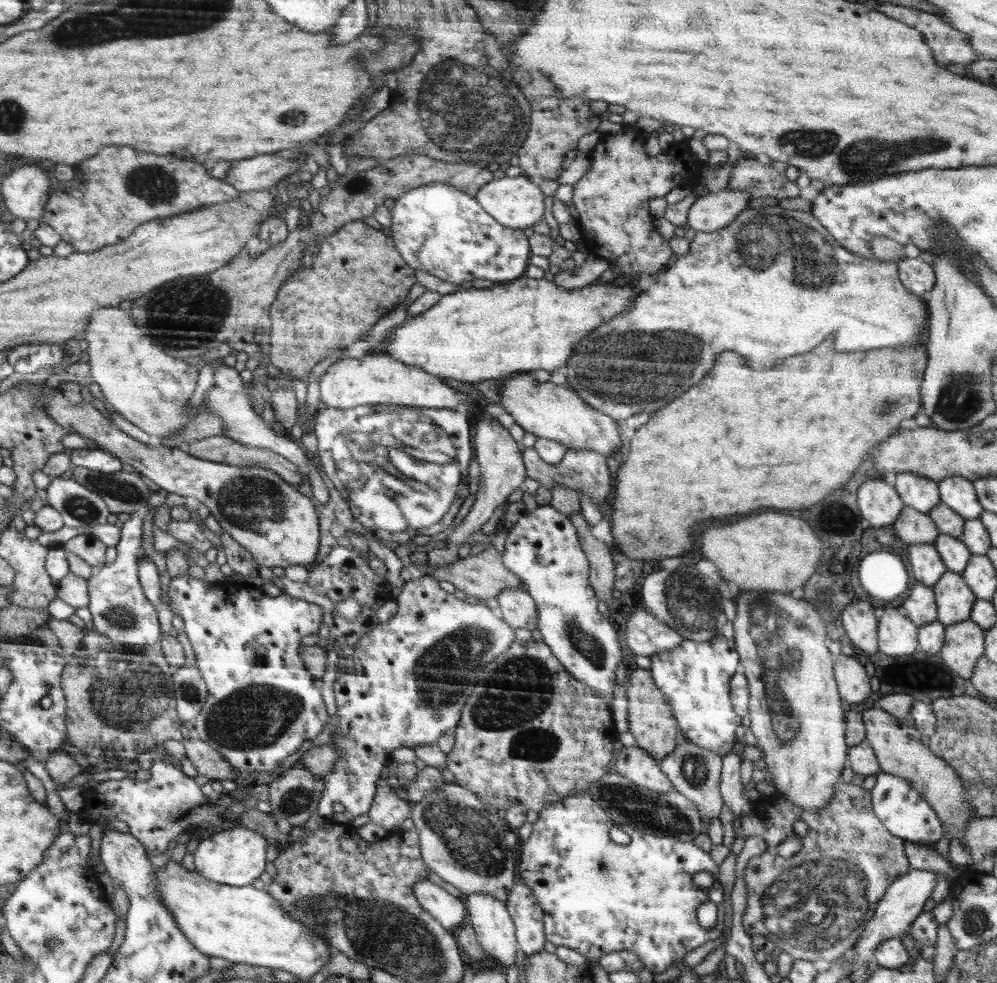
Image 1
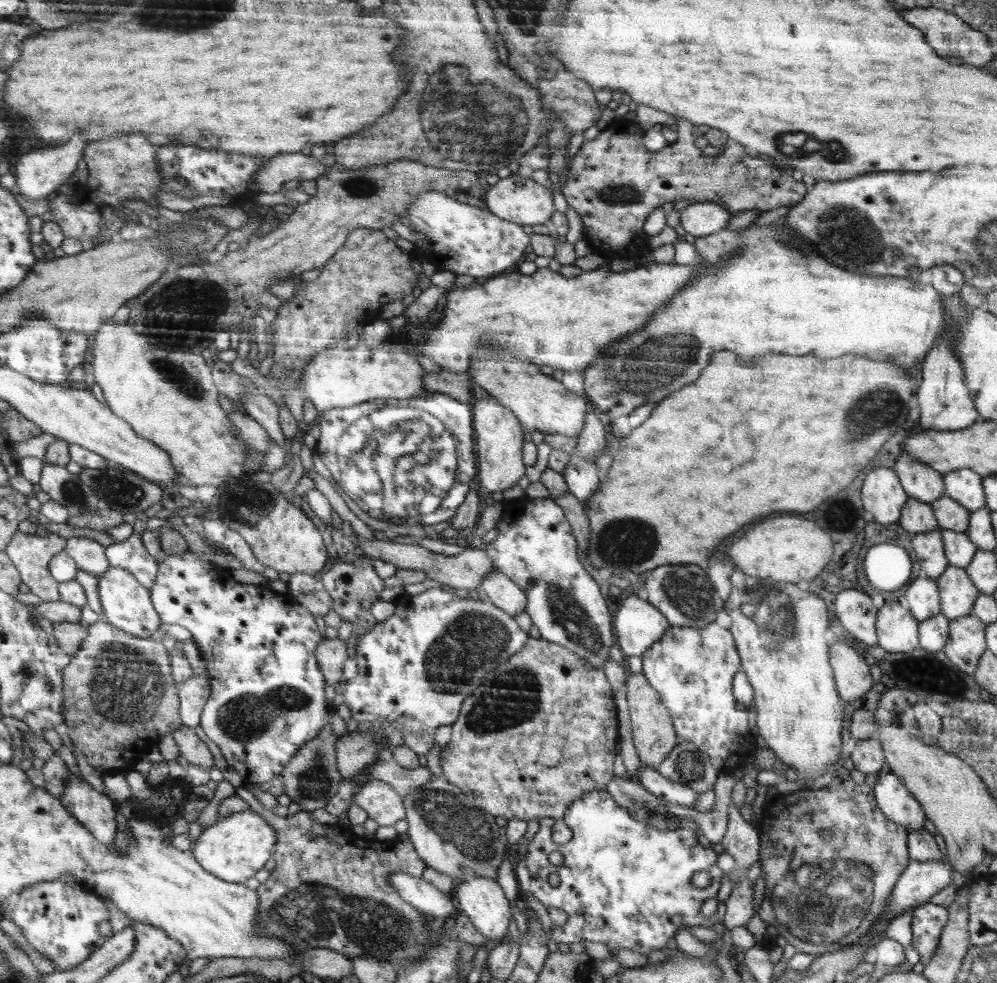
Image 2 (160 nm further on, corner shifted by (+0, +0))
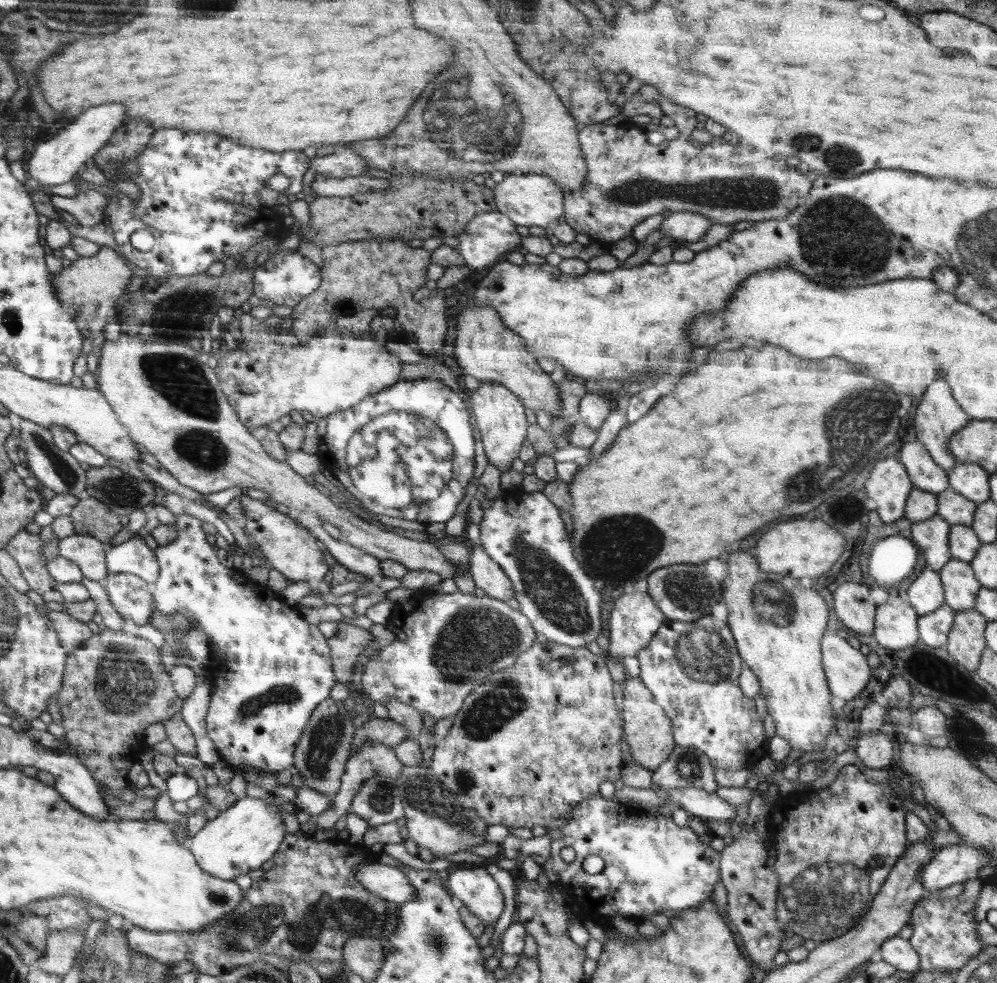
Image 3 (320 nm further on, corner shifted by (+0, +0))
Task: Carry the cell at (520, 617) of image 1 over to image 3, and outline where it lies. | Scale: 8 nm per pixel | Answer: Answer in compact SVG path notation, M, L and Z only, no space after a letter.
M471 545L469 571L475 586L482 588L488 596L498 600L509 600L516 594L513 581L505 569L495 561L480 545Z

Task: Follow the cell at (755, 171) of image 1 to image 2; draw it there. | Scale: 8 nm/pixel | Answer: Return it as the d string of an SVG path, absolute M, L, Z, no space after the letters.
M676 118L678 125L678 138L667 144L662 150L649 151L644 146L644 134L646 129L639 126L634 119L624 119L623 124L616 128L605 128L599 136L592 141L585 141L580 146L572 159L572 164L566 176L566 184L563 186L563 195L570 208L574 208L584 223L584 238L592 245L592 242L606 246L608 250L616 252L628 252L630 257L635 258L642 254L642 248L648 244L644 242L644 222L648 214L652 214L658 206L683 198L690 198L695 203L717 202L724 204L732 215L744 210L754 210L757 213L776 210L780 206L793 207L805 198L806 188L803 182L796 182L793 176L788 176L785 168L780 170L772 164L766 164L760 158L747 155L744 150L736 152L735 148L728 147L715 157L702 156L702 150L694 144L694 124L686 122L682 118Z

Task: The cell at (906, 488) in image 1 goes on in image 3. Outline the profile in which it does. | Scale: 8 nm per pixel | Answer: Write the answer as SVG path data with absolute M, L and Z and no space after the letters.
M906 442L896 452L913 488L938 494L950 488L947 472L934 463L920 442Z

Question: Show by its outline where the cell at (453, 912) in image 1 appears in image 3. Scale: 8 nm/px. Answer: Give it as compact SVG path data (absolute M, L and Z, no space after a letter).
M378 862L362 868L358 872L357 878L362 886L370 890L370 893L378 894L378 897L390 900L392 905L408 902L418 892L398 868Z

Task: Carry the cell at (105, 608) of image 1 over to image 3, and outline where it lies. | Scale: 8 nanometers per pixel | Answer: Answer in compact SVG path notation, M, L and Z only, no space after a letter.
M132 572L109 573L104 579L104 588L107 590L109 601L117 610L116 615L122 617L125 622L132 620L136 626L148 624L152 618L152 596L146 592L146 581Z

